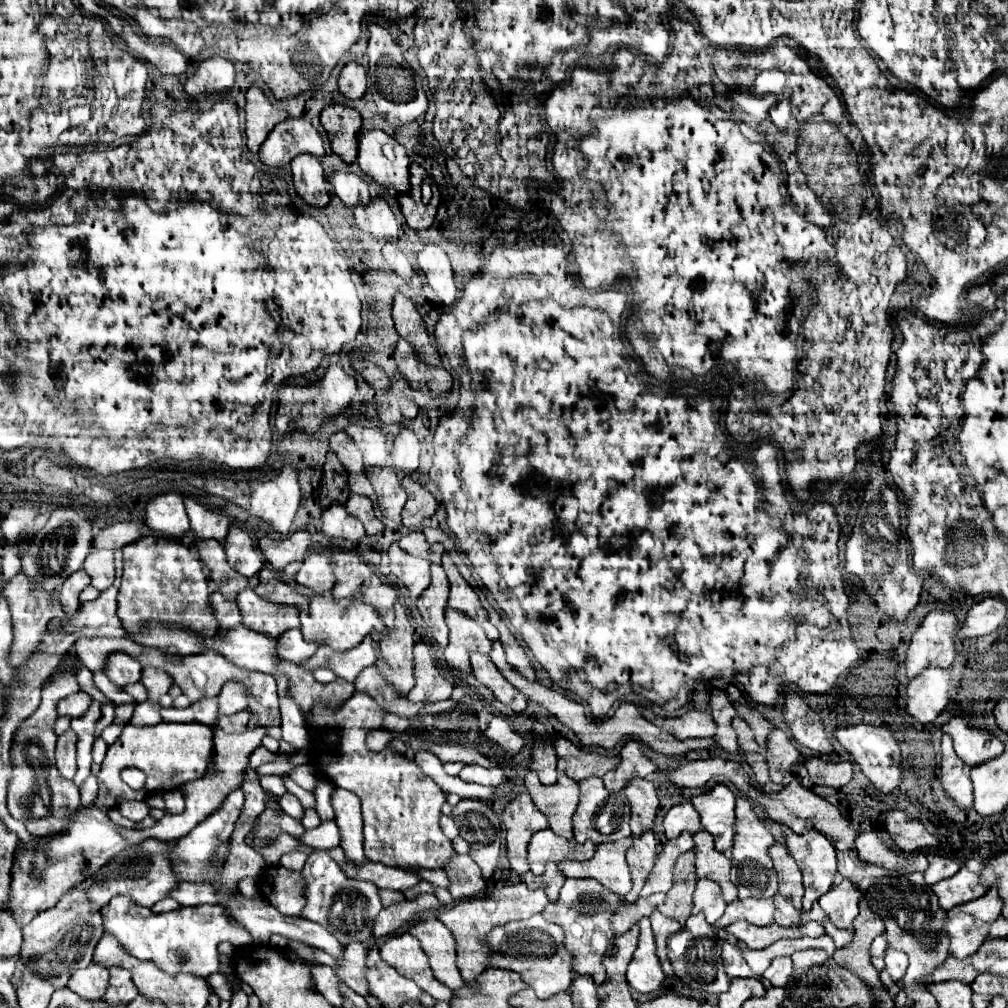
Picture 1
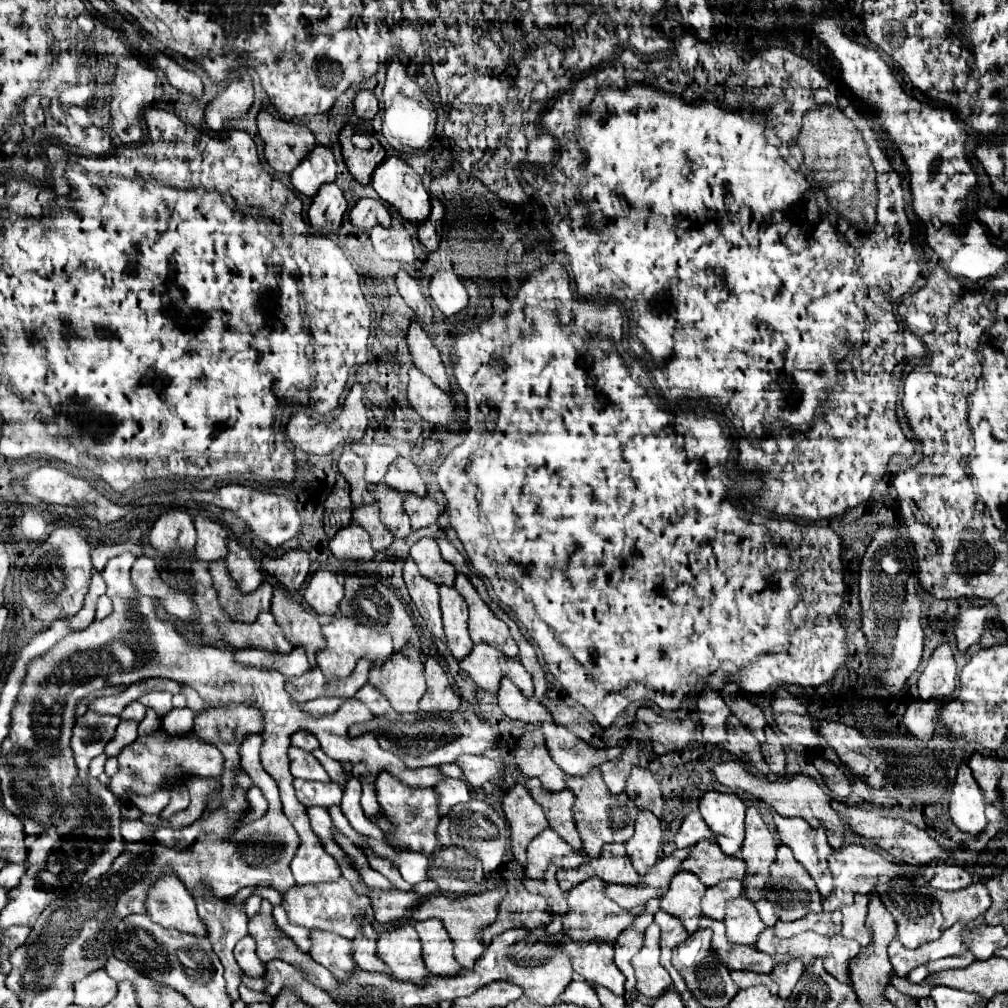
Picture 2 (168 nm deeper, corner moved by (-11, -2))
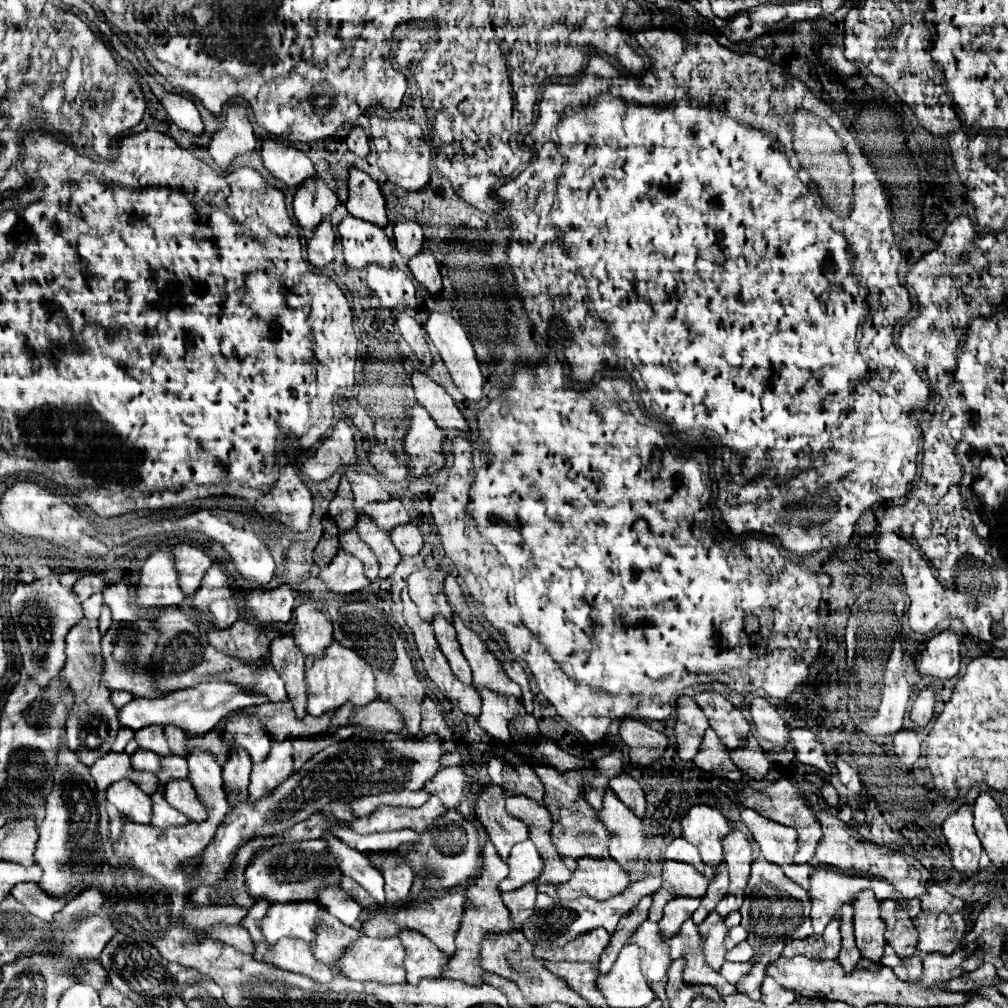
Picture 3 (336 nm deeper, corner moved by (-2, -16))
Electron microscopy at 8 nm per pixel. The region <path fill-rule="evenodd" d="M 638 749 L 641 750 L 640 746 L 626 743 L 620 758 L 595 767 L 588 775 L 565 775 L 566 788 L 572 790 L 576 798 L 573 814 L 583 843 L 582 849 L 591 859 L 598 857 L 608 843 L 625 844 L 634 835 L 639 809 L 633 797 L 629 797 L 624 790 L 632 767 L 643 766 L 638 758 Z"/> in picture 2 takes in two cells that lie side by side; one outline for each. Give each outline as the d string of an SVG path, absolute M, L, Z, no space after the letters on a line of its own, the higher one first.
M626 743L623 746L620 758L599 766L601 778L603 778L605 786L608 787L612 794L624 792L626 779L628 779L632 767L643 766L643 762L640 762L640 758L638 758L638 749L641 750L640 746Z
M595 767L588 775L584 776L565 775L565 780L566 788L572 790L576 798L573 814L583 843L582 849L591 859L598 857L602 853L603 846L608 843L625 844L627 840L632 838L639 809L634 803L633 797L629 797L628 793L612 794L608 790L601 778L599 767Z

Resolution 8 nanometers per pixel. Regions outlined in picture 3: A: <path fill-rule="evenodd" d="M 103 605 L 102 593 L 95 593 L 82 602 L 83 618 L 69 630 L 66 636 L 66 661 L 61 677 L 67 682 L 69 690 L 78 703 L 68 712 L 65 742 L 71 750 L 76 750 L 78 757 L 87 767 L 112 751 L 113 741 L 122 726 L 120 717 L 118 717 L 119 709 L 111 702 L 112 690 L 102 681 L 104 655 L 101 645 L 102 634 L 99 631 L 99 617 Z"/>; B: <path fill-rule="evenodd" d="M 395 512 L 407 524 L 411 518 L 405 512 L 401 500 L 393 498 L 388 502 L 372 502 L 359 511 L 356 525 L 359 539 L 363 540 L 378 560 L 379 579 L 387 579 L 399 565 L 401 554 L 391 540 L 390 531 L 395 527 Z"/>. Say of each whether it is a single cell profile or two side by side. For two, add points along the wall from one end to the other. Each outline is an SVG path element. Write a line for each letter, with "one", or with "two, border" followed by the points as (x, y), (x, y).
A: one
B: two, border (359, 514), (368, 515), (389, 533)

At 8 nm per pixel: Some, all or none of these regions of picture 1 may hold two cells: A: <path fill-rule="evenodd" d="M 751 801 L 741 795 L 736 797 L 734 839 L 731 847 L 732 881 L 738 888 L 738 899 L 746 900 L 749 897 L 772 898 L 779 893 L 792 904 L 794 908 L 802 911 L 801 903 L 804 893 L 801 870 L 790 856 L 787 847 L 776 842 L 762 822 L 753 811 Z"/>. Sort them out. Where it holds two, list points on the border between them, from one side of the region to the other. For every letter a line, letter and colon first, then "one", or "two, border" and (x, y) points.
A: two, border (776, 842), (767, 849), (766, 853), (772, 862), (773, 870), (776, 874), (778, 892)

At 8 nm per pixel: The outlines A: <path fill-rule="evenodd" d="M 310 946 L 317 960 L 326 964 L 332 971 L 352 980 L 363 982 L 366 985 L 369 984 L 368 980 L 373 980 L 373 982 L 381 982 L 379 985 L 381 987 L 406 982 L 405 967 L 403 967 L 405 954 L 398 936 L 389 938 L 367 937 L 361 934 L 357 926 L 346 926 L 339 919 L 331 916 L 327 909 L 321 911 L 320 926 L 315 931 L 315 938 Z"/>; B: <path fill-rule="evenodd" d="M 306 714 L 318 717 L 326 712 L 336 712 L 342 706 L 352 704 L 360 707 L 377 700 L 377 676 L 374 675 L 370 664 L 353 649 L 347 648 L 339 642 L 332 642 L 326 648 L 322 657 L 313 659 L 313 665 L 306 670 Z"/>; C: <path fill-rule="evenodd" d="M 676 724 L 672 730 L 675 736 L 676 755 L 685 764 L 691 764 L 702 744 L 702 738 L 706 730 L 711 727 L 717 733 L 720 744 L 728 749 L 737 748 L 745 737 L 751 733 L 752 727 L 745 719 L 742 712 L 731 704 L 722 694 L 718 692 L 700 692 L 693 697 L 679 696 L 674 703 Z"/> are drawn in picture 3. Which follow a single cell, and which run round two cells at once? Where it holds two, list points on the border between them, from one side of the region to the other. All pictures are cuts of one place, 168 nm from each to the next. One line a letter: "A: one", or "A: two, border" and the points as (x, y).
A: two, border (362, 935), (351, 943), (338, 957), (334, 964), (335, 970)
B: one
C: two, border (692, 697), (702, 712), (710, 726)

